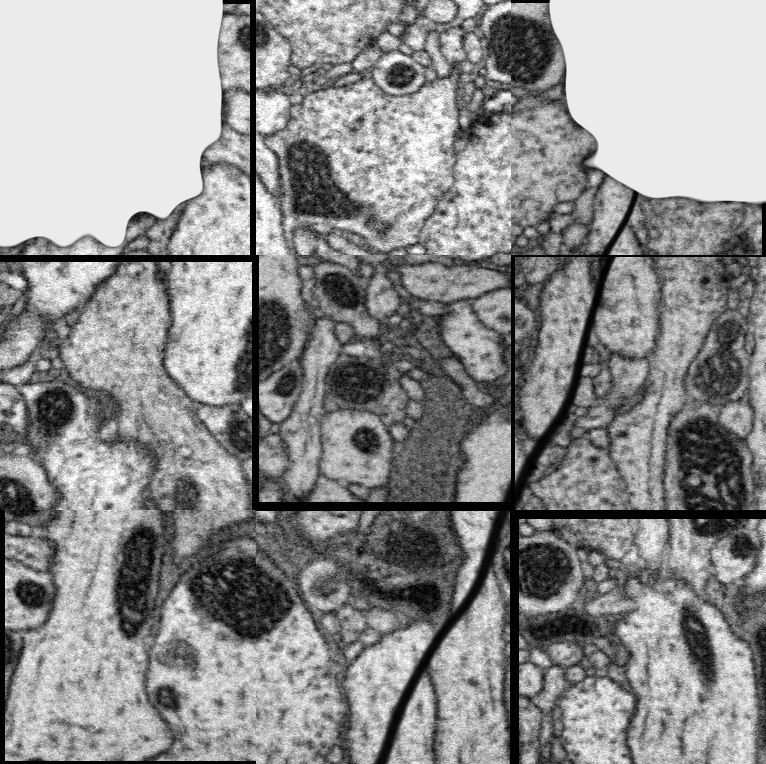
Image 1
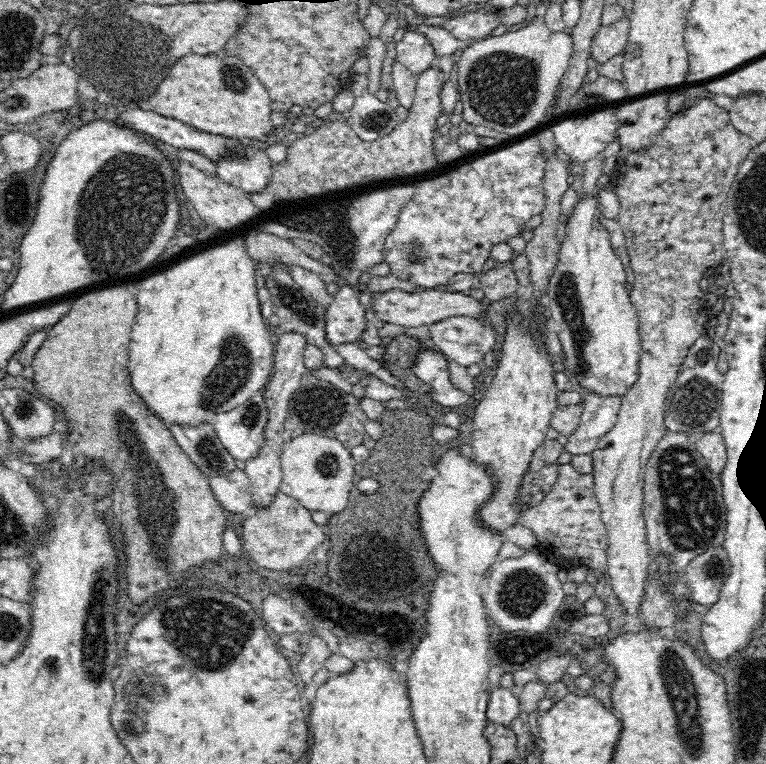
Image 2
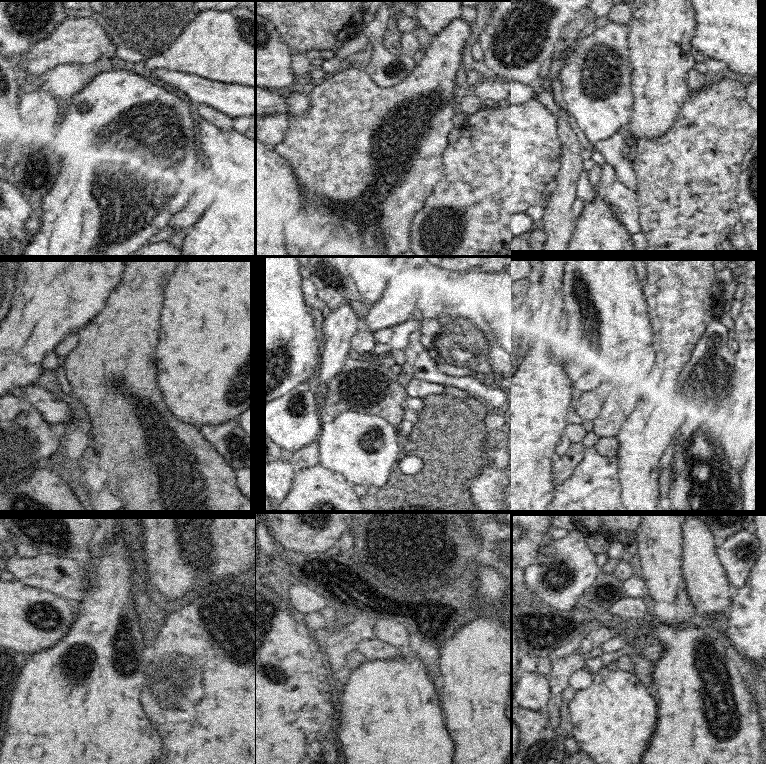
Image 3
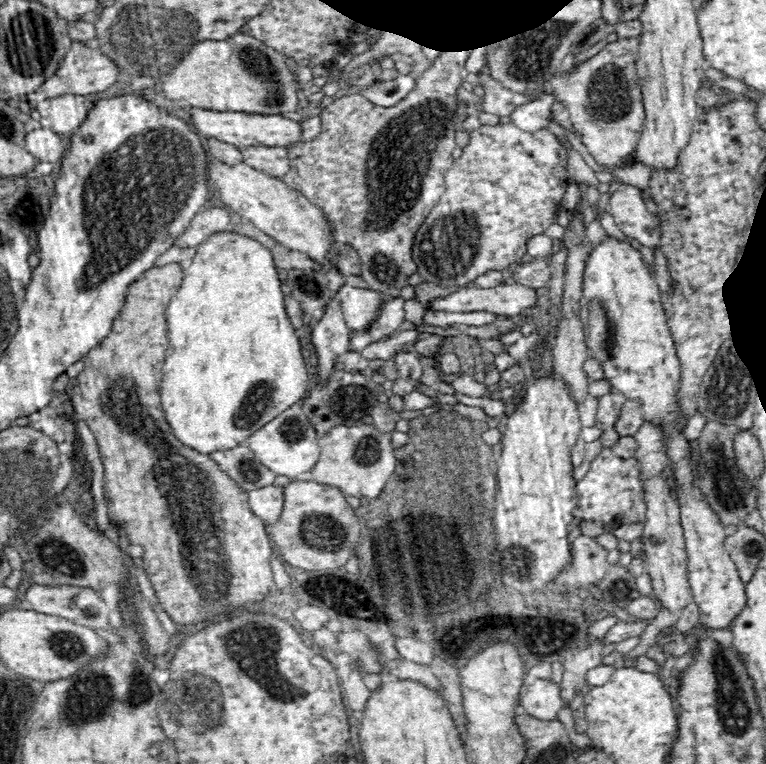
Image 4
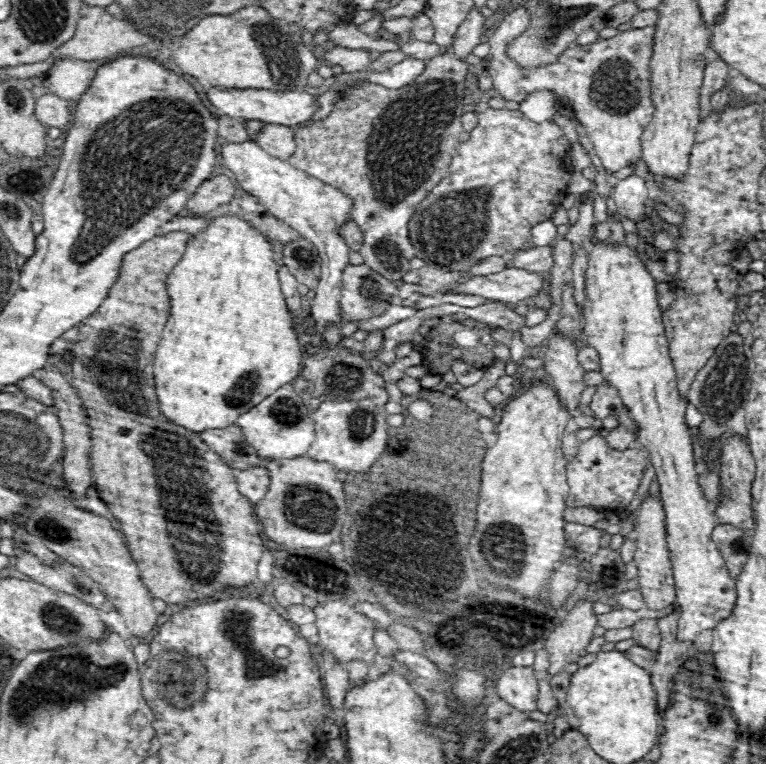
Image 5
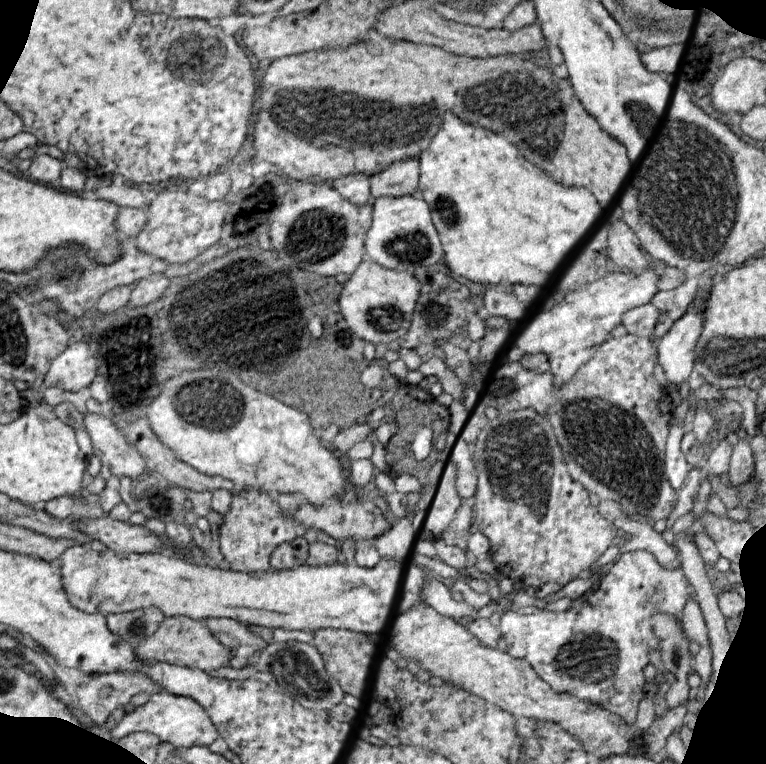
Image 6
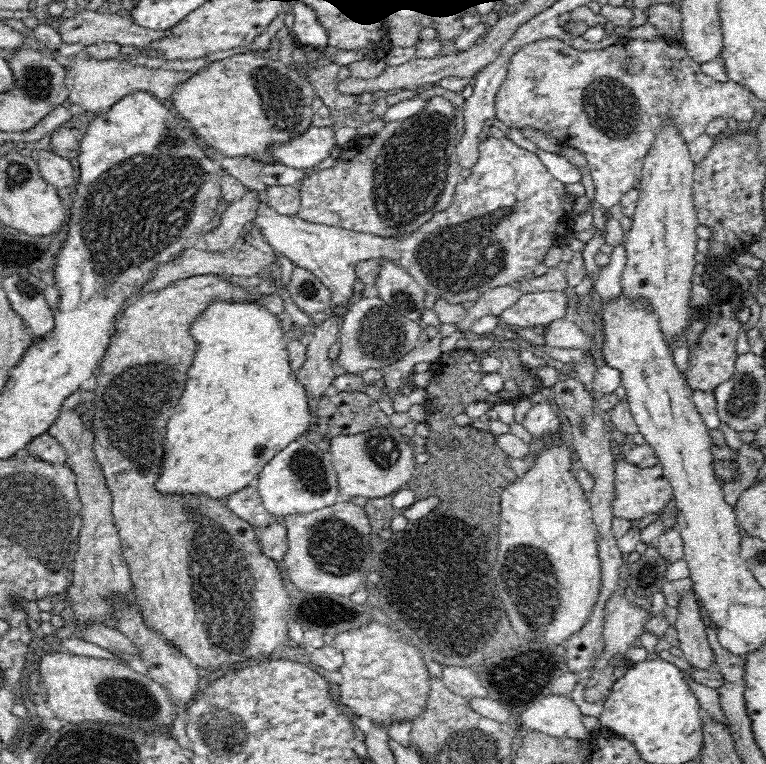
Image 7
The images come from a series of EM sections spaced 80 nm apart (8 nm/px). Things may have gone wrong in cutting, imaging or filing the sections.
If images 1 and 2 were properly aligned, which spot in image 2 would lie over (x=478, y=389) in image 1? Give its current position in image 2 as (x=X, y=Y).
(x=436, y=415)

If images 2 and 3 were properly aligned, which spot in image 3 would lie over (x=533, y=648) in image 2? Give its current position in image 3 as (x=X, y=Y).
(x=565, y=630)

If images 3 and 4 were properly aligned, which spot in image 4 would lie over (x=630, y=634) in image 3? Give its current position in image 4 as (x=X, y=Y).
(x=640, y=634)

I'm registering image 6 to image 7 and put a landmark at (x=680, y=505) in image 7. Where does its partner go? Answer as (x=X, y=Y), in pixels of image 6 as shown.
(x=220, y=572)

